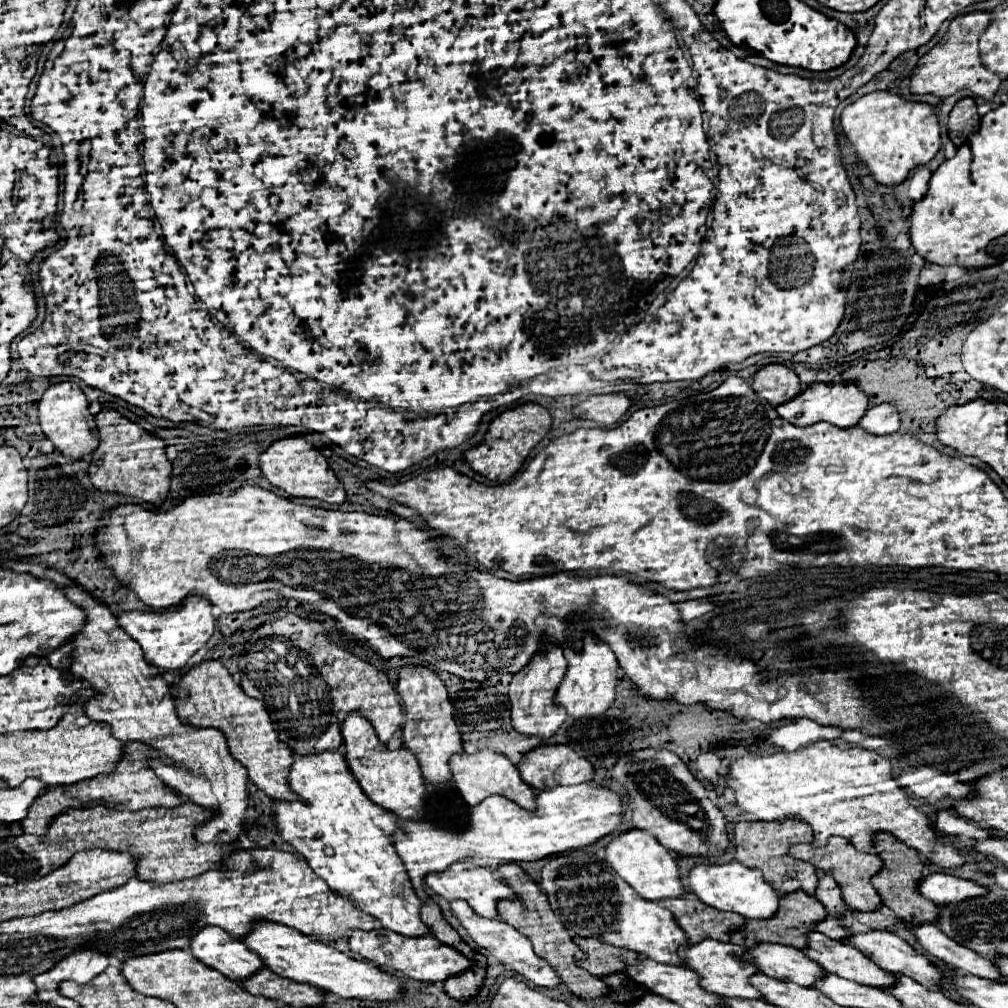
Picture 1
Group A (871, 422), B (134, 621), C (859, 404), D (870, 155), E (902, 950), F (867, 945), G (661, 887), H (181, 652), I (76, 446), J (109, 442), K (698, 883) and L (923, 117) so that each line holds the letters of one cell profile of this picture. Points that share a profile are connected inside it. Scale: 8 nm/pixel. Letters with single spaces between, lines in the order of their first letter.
A
B H
C
D L
E F
G
I
J
K

